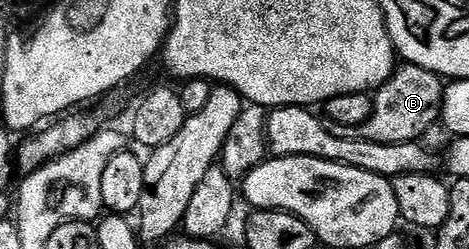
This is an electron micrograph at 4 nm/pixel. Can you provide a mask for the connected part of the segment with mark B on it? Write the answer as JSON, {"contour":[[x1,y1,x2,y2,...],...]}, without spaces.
{"contour":[[404,63,402,66,396,67,395,73,377,90,377,107,364,124,356,128,331,124,331,133,337,138,361,138,365,142,385,142,386,144,404,144,410,140,418,141,423,138,419,136,425,135,434,124,438,125,440,123,443,114,444,91,444,77,439,76,436,72,425,70,416,64]]}

